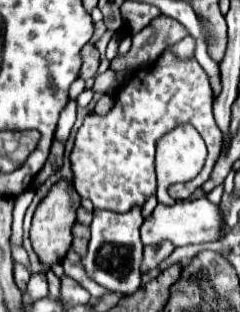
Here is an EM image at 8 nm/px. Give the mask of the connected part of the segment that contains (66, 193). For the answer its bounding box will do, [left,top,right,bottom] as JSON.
[30,182,80,268]

